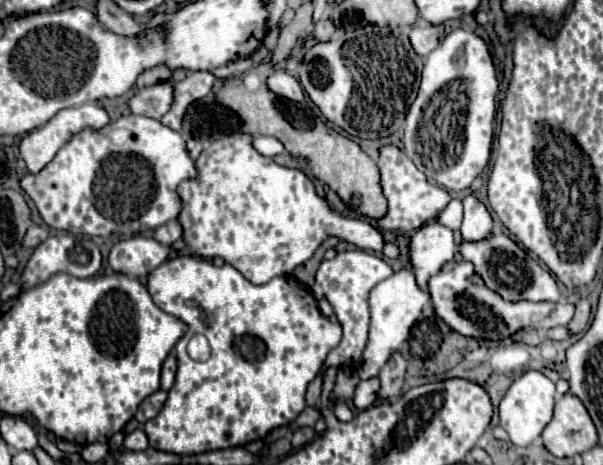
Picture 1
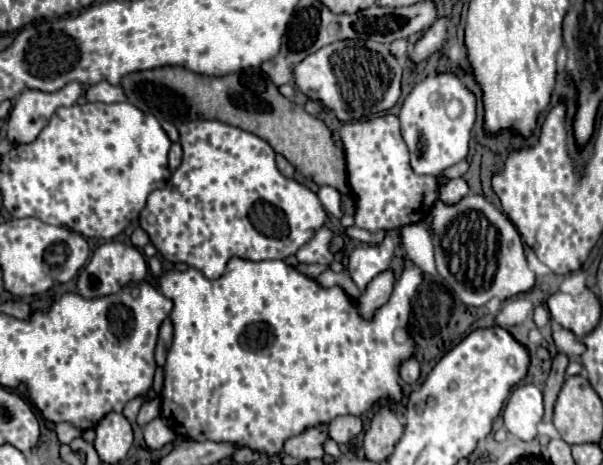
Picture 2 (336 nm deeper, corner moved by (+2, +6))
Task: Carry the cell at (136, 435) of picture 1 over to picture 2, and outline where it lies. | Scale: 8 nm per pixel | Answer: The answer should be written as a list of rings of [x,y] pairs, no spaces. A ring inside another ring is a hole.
[[[152,397],[152,401],[146,401],[146,403],[142,405],[136,423],[138,423],[140,427],[144,427],[146,423],[150,423],[150,421],[152,421],[154,417],[158,417],[158,415],[160,415],[160,401],[158,401],[158,397]]]

